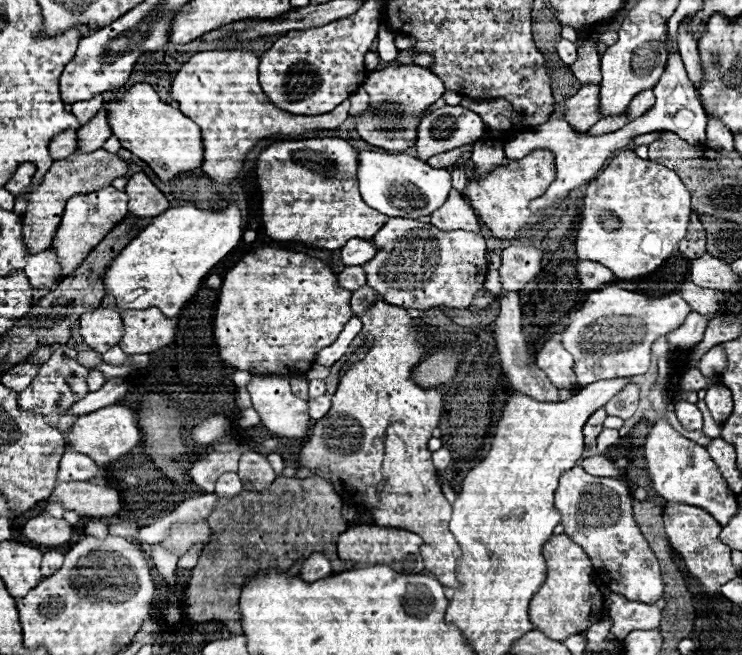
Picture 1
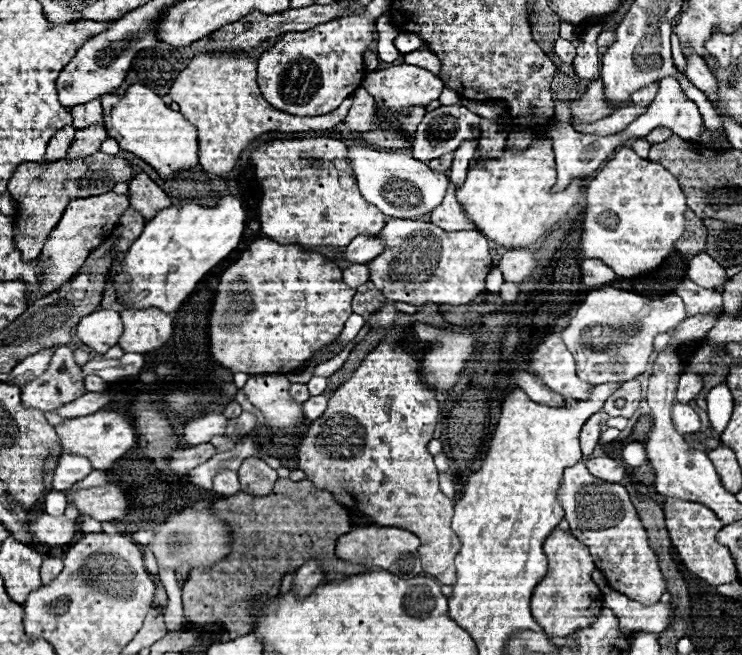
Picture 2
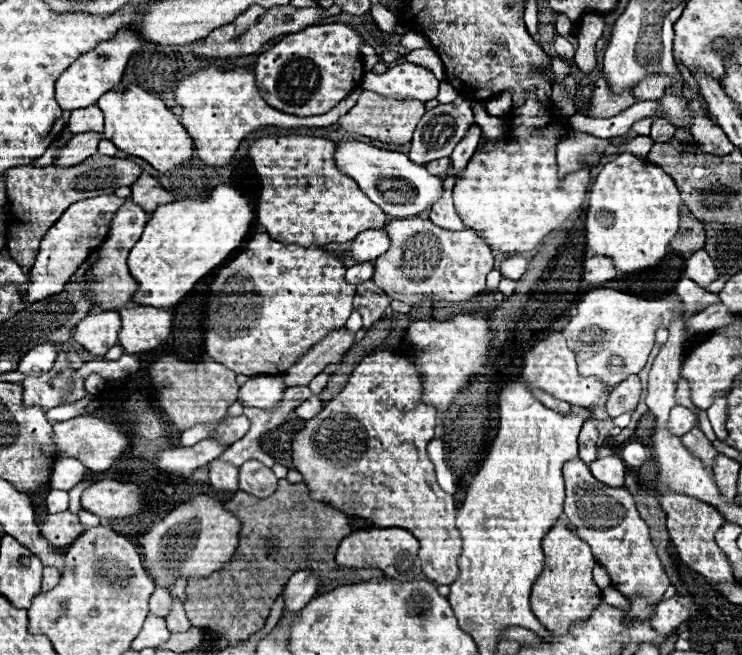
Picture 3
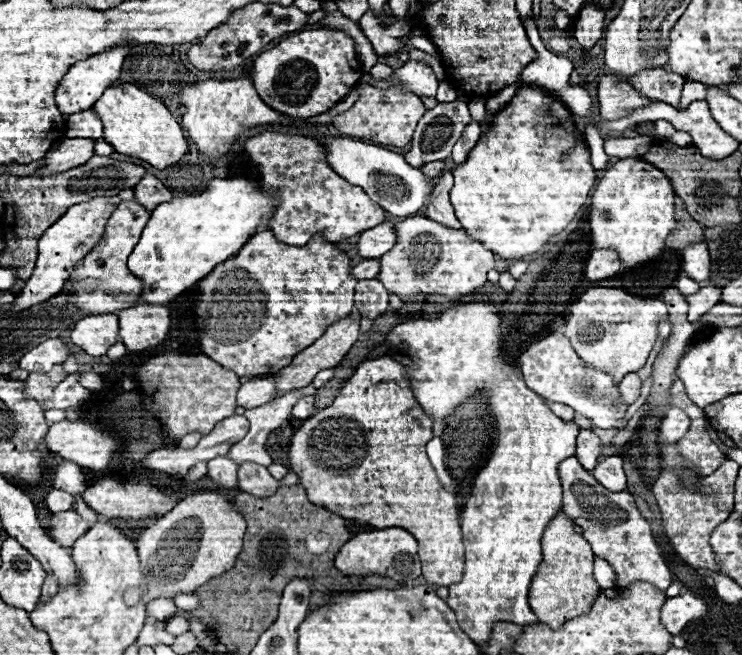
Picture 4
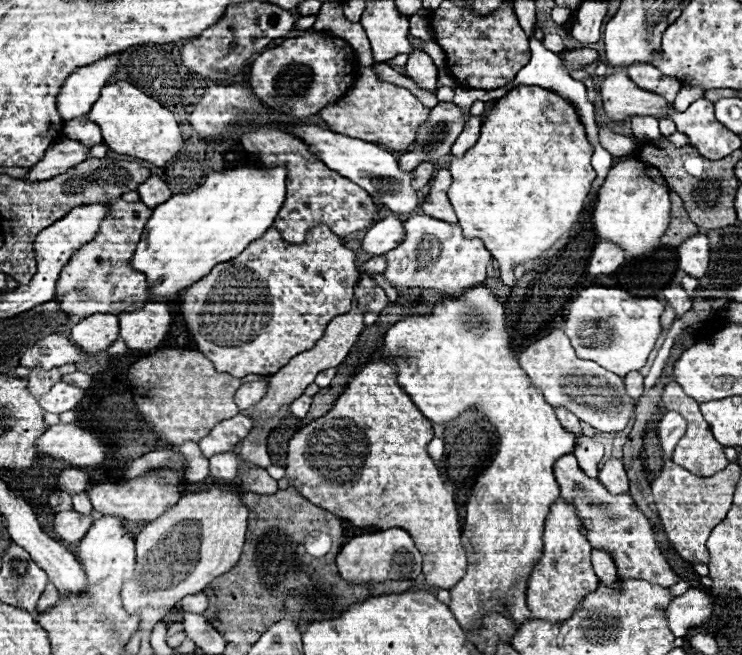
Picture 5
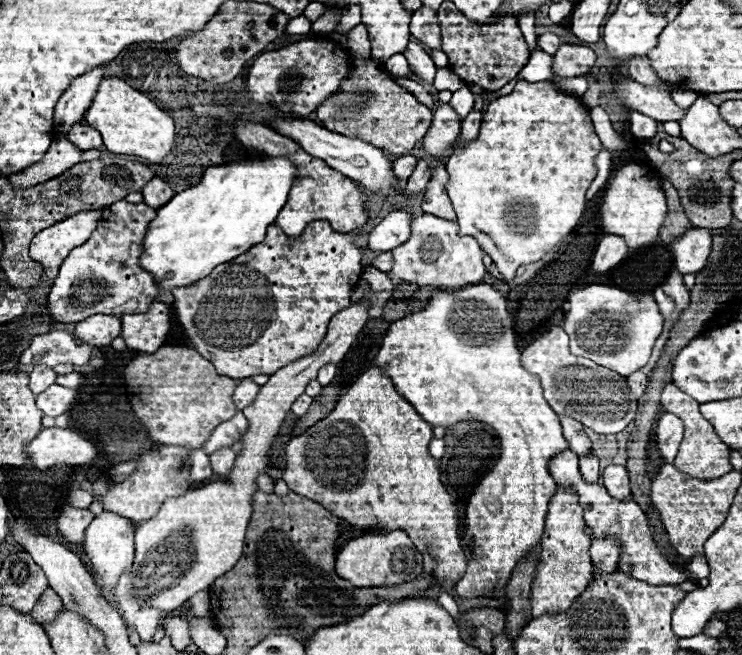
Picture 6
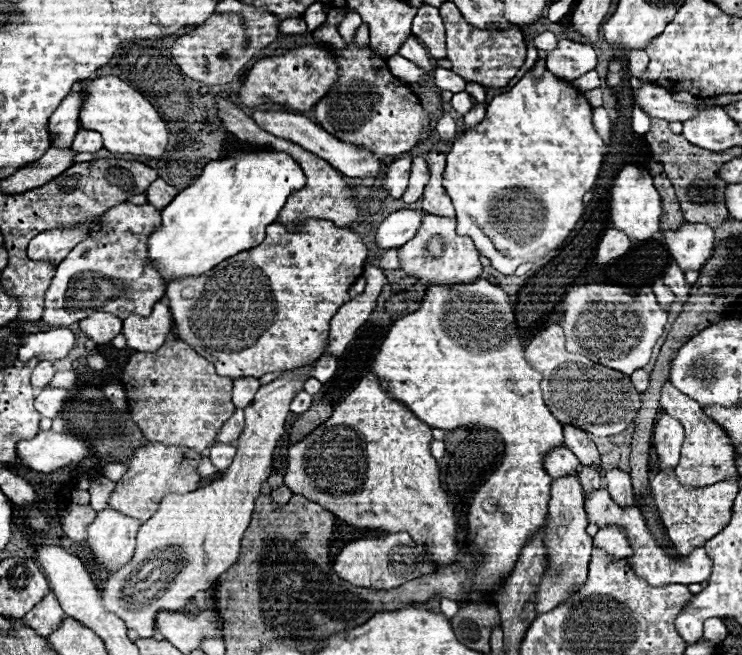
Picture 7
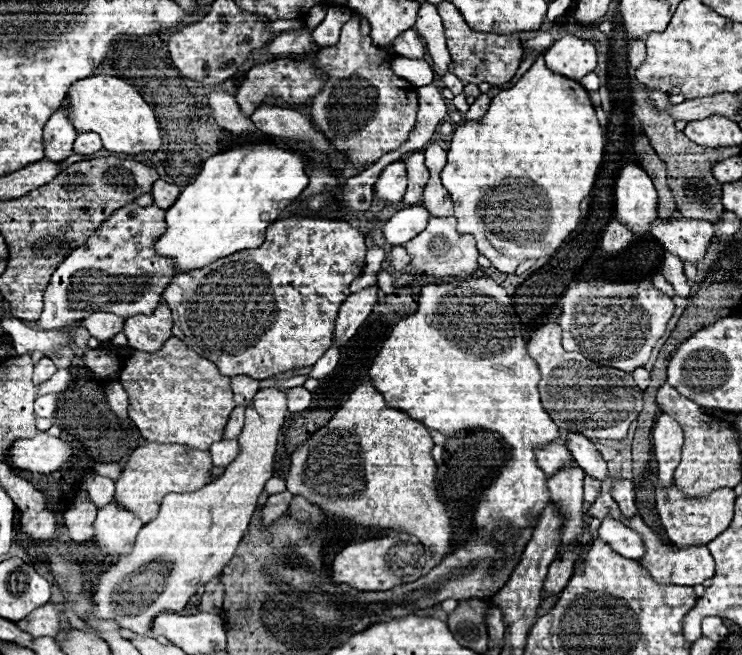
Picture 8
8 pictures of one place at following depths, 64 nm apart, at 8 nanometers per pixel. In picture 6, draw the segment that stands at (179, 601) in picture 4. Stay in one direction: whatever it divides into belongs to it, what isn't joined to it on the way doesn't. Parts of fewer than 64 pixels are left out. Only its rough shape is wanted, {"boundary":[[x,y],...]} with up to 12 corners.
{"boundary":[[207,590],[197,592],[188,603],[198,617],[210,611]]}

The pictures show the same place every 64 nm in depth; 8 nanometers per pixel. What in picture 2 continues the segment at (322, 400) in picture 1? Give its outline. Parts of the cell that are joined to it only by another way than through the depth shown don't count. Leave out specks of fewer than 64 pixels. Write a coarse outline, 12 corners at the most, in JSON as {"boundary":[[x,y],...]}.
{"boundary":[[324,394],[304,402],[304,416],[316,420],[328,404]]}

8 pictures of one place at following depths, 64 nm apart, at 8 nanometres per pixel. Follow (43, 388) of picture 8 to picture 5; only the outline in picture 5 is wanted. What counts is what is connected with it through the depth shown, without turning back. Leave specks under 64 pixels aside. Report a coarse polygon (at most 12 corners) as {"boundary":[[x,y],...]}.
{"boundary":[[72,372],[62,378],[84,390],[92,386],[90,374]]}

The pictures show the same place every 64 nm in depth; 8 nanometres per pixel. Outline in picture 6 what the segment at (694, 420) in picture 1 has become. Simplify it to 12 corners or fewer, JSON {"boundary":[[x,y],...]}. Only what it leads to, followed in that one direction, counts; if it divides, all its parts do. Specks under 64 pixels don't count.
{"boundary":[[668,412],[656,426],[664,462],[676,460],[684,434],[682,420]]}

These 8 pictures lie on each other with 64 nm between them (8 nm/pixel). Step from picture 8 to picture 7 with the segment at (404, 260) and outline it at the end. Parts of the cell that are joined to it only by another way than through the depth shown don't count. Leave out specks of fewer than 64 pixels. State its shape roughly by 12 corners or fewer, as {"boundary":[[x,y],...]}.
{"boundary":[[386,250],[378,266],[386,270],[398,270],[398,250]]}

